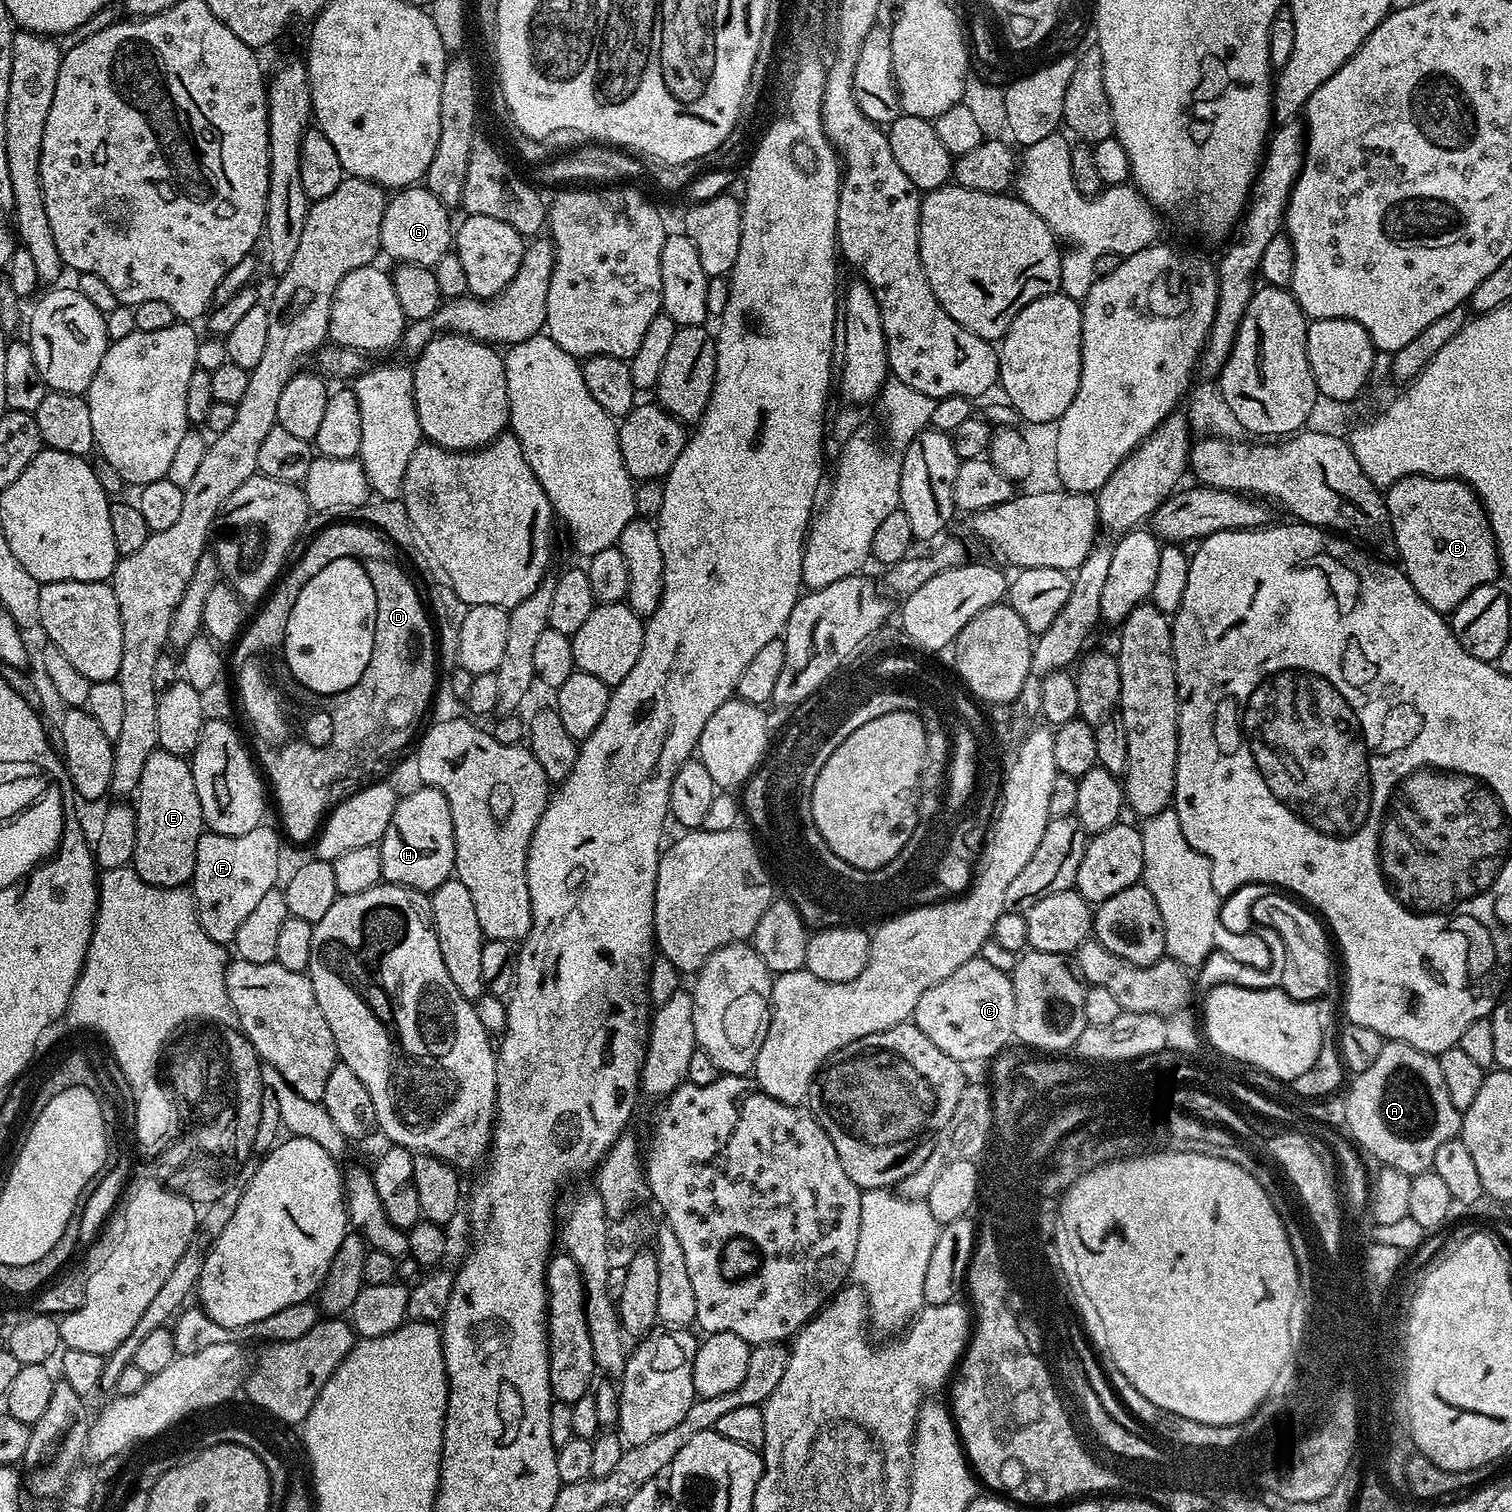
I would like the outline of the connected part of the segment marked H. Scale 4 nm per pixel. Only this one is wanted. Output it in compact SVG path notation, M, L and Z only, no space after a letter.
M416 786L413 792L408 792L399 797L396 802L396 809L390 818L390 826L386 826L386 834L380 839L378 845L380 849L380 857L382 858L381 877L387 883L401 884L407 888L416 888L420 892L427 892L431 894L438 886L442 886L442 882L453 879L454 869L456 867L456 843L454 842L454 822L450 818L450 806L446 802L446 798L436 788L429 788L427 786Z

